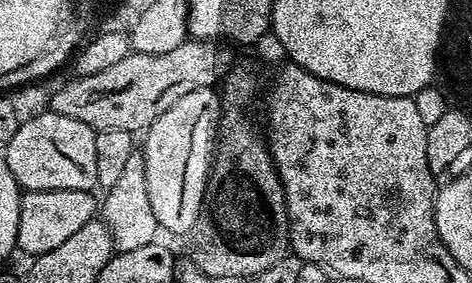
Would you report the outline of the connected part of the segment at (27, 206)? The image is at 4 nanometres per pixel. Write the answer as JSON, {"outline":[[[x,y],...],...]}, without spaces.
{"outline":[[[28,190],[19,200],[16,247],[30,256],[53,252],[97,214],[97,198],[90,190]]]}

